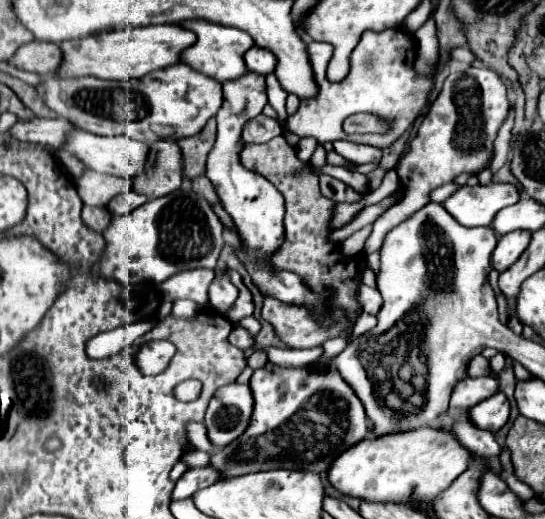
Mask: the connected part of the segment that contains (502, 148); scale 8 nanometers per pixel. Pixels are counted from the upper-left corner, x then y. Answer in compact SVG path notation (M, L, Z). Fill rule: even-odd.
M510 114L504 122L504 126L500 128L500 134L496 138L496 146L494 146L494 160L490 166L490 172L494 175L510 158L510 130L514 124L514 116Z

